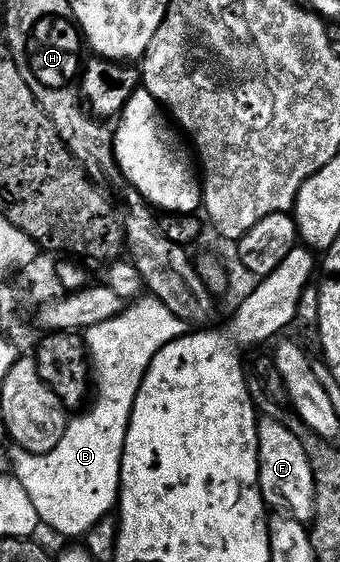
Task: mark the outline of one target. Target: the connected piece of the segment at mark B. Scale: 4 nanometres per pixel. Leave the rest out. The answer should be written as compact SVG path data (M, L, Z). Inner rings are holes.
M139 296L129 304L123 305L122 311L116 316L112 316L108 320L100 320L100 324L92 324L84 332L84 341L86 343L86 352L88 361L92 371L92 402L94 398L94 406L87 405L81 412L69 419L64 428L64 436L60 436L60 440L56 444L56 448L52 448L46 454L41 455L37 459L39 470L38 479L33 483L29 483L30 499L32 504L38 508L38 517L43 523L46 522L58 534L82 534L89 526L94 526L106 513L111 513L112 507L118 501L118 477L120 476L120 460L122 459L122 449L124 448L124 436L128 428L128 420L130 419L130 409L134 403L136 392L140 388L140 380L144 376L144 372L148 368L148 364L152 360L152 356L156 356L156 352L160 352L160 348L164 348L164 344L168 344L174 338L179 338L182 334L187 333L188 323L176 317L172 311L163 304L160 299L153 296Z

